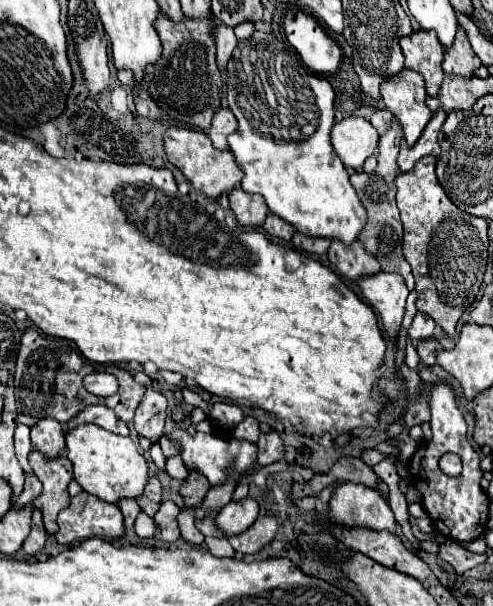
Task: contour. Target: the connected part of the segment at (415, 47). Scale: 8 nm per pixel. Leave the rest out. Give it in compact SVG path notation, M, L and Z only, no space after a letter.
M419 30L419 32L413 32L411 36L401 38L399 44L405 54L405 68L419 72L425 78L427 94L435 98L437 90L441 90L441 82L445 78L445 74L441 70L445 48L437 40L437 34Z

